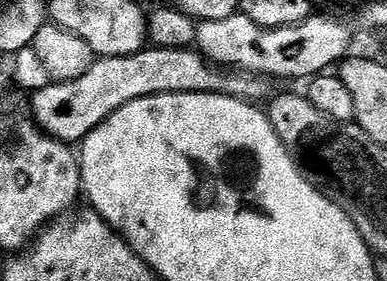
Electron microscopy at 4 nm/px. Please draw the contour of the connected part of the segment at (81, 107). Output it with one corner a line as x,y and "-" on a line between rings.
148,46
142,52
132,56
104,56
96,59
95,64
89,66
89,70
85,70
85,74
81,74
81,78
77,78
73,82
46,84
41,90
30,93
31,109
29,109
29,112
35,123
39,125
41,132
47,133
54,140
61,141
62,144
75,146
83,141
93,129
101,126
101,122
105,122
105,118
109,118
114,112
121,110
121,106
125,106
137,98
156,96
157,94
208,92
209,94
232,96
248,102
267,102
273,95
271,84
272,81
265,76
254,76
251,72
220,68
219,65
206,60
202,52
198,50
191,48
165,50
164,48

